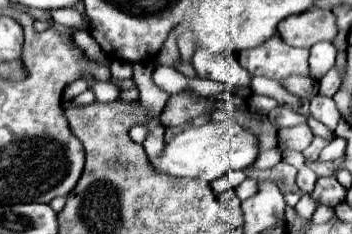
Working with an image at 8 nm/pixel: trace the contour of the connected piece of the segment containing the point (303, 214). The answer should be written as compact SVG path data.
M303 194L301 200L297 202L295 210L297 210L297 216L299 218L311 218L311 214L315 212L315 202L311 202L311 196L309 194Z

